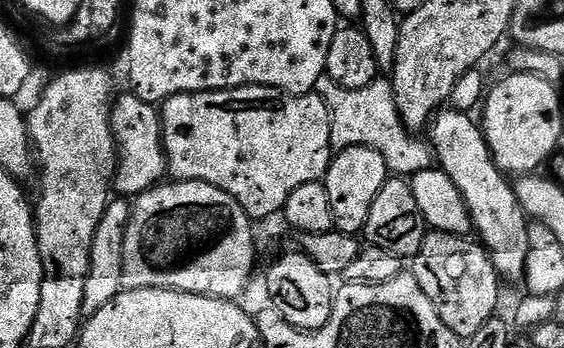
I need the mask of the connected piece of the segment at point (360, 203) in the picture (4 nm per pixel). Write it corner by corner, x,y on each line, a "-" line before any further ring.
367,146
340,149
330,160
323,181
327,198
331,201
334,229
348,236
360,237
367,226
367,218
371,215
371,206
375,206
375,198
379,198
379,190
383,190
385,181
390,179
390,176
383,154

